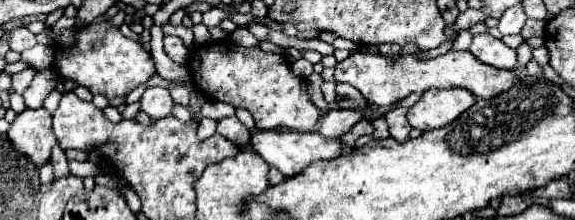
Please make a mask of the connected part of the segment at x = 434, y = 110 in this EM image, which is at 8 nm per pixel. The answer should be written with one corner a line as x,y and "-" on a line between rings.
429,88
423,92
419,102
415,102
409,112
407,120
413,128
423,132
433,128
443,128
451,124
459,114
463,114
469,106
473,106
475,96
463,88
449,88
449,90
435,90

